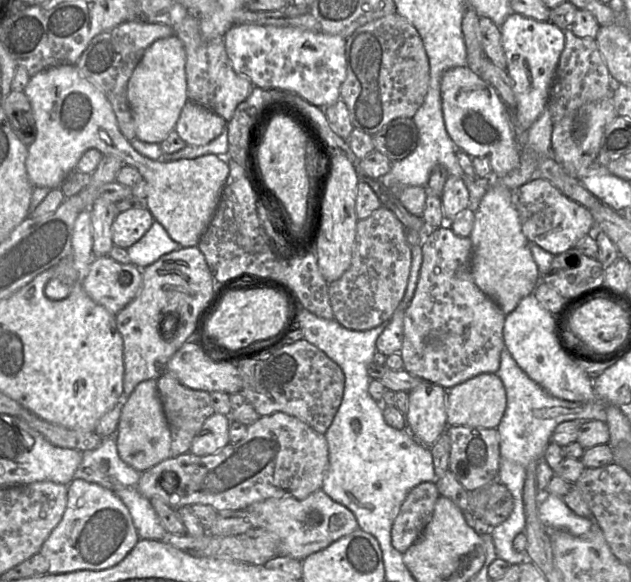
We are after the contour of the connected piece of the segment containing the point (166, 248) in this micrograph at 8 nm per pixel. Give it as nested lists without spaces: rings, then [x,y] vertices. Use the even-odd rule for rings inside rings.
[[[156,220],[145,235],[127,248],[131,263],[138,268],[145,268],[162,255],[178,250],[181,246],[171,239],[165,228]]]

